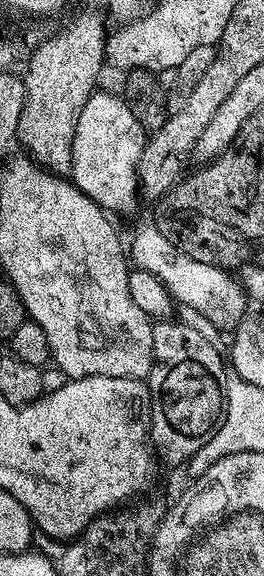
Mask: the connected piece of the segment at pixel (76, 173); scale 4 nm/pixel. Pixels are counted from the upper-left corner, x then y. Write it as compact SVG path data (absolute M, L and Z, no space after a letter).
M101 91L91 93L88 101L84 103L84 111L80 111L80 119L76 119L76 135L72 139L70 148L68 173L74 186L84 191L84 195L88 195L97 205L101 205L111 214L122 213L125 209L132 208L137 201L140 201L138 164L147 140L147 130L143 129L136 115L132 115L132 111L121 96L113 97L112 94Z

